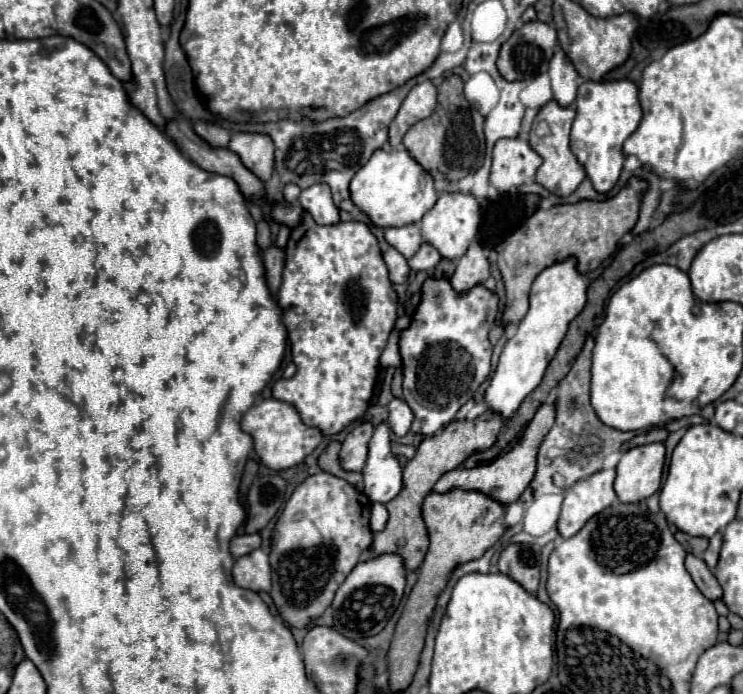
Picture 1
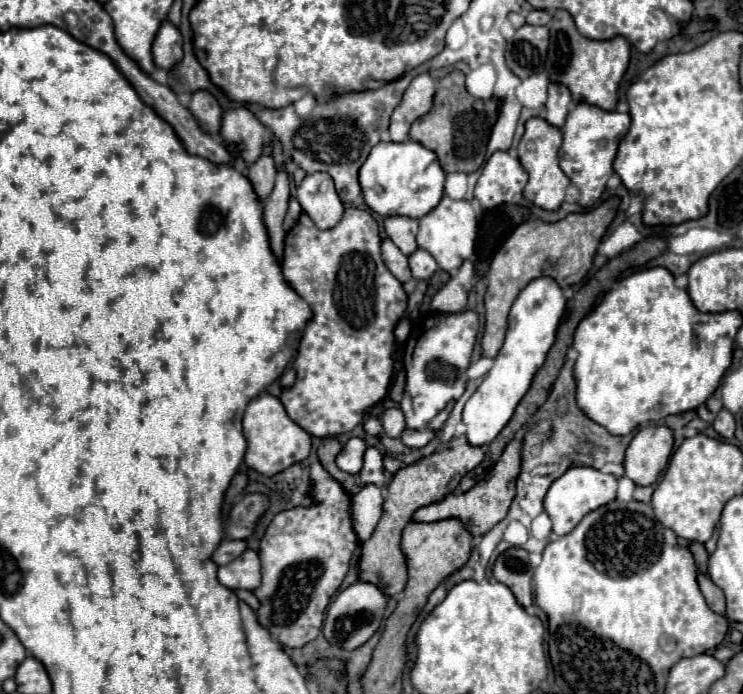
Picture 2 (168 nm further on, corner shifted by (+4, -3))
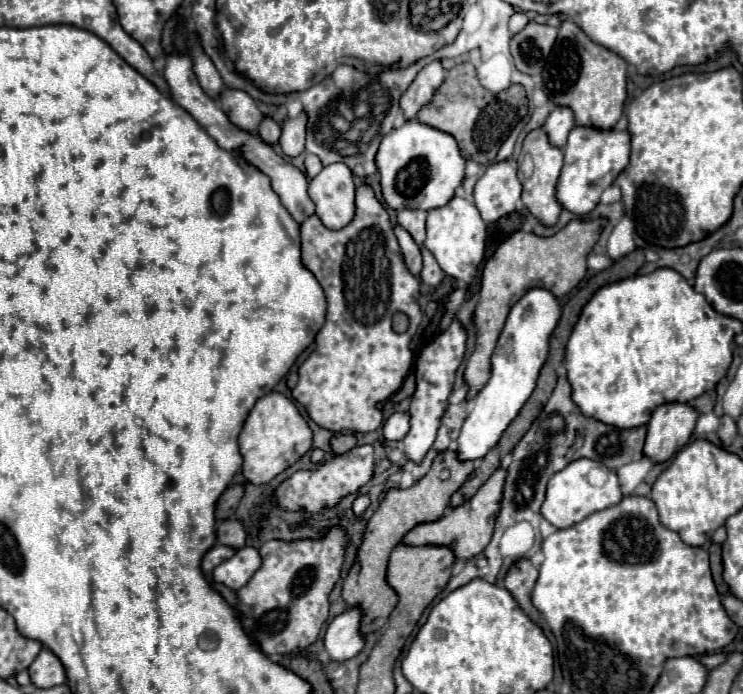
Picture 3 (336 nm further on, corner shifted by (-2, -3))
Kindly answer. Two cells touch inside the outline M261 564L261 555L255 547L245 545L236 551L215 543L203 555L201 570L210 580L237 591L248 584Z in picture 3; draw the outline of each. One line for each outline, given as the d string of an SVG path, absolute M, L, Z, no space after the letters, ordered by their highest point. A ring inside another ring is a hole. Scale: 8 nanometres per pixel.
M216 544L205 552L203 559L201 560L201 570L204 576L211 578L212 572L221 562L229 560L236 550L233 548L222 546L221 544Z
M245 545L235 551L229 560L221 562L212 572L210 580L224 584L237 591L248 584L255 572L261 568L262 558L258 549Z

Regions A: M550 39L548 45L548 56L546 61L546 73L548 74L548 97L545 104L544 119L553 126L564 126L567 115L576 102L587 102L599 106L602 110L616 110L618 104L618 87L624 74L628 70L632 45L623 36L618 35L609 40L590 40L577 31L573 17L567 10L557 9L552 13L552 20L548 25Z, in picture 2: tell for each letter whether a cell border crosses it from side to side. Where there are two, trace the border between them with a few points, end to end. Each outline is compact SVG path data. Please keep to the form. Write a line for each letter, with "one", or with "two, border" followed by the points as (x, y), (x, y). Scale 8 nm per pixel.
A: two, border (550, 81), (562, 83), (570, 92), (573, 102)

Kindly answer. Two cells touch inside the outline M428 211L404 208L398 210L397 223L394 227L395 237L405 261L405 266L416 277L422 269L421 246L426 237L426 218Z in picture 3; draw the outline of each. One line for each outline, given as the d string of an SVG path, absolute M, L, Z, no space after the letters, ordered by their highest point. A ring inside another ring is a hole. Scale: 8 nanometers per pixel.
M404 208L398 210L397 223L405 228L420 246L424 245L426 237L426 218L428 211Z
M396 224L394 227L395 237L399 241L399 247L405 261L405 266L416 277L420 277L422 269L422 253L421 246L417 244L411 234L402 228L400 224Z

